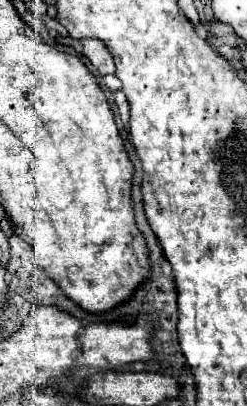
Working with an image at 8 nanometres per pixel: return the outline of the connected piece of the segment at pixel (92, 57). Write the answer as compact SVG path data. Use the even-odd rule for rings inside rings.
M63 37L65 45L71 45L75 51L83 53L101 75L109 75L115 73L115 63L113 57L109 53L109 49L105 47L105 43L101 43L99 39L73 39L73 37Z

